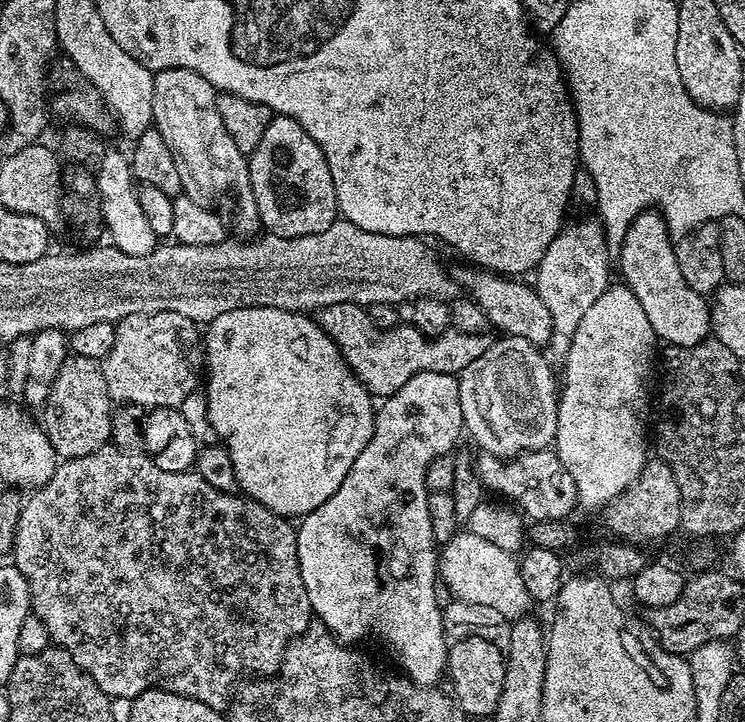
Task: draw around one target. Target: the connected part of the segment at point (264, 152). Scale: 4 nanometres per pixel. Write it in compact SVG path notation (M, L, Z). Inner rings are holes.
M273 115L270 126L266 126L266 134L262 134L262 142L248 156L248 177L254 194L256 213L260 216L260 228L269 236L278 238L302 238L306 234L322 234L322 230L330 230L330 226L338 218L336 195L334 194L334 178L330 178L330 166L326 166L326 154L306 134L306 130L294 118Z

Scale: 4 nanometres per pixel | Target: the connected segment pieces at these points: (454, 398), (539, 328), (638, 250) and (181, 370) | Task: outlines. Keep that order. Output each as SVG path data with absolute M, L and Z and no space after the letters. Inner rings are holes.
M419 372L410 382L403 384L392 396L383 401L384 405L379 405L374 430L370 434L370 442L362 446L362 454L354 458L354 466L342 478L342 486L318 506L318 510L309 512L307 516L299 521L296 528L296 541L298 542L298 566L302 570L302 583L306 585L306 598L310 598L315 619L323 624L333 636L342 644L349 646L355 645L356 640L364 640L367 636L373 636L376 640L388 644L392 651L392 656L397 660L399 671L403 675L411 678L416 684L423 688L430 688L439 685L439 680L443 679L448 663L448 639L444 635L444 617L443 609L440 609L436 603L434 595L434 584L438 581L438 545L432 527L430 526L430 510L428 509L429 490L426 486L426 470L430 462L439 456L447 456L453 450L456 439L459 438L460 432L465 431L464 419L462 418L462 402L460 401L460 381L456 376L442 374L441 372Z
M468 266L464 272L464 288L468 291L465 293L482 306L489 325L493 329L496 327L497 333L526 338L526 342L537 346L547 345L552 338L550 310L546 310L546 302L538 298L535 287L524 282L520 278L501 276L475 266Z
M645 210L641 216L632 220L631 226L624 235L624 241L620 243L618 249L620 272L624 275L623 283L636 295L638 302L642 302L642 310L646 310L646 318L650 318L650 326L656 331L657 337L665 345L685 348L709 339L712 332L712 313L709 301L695 293L682 278L675 252L674 240L668 231L664 217L656 210Z
M143 312L142 314L130 314L126 318L122 318L116 324L116 333L114 334L114 347L110 349L110 354L106 354L106 358L102 362L104 369L104 377L106 378L106 390L110 394L110 398L116 404L137 404L145 410L154 408L179 408L181 402L190 395L191 392L197 391L202 384L202 373L206 368L206 353L202 343L202 332L195 320L186 318L182 314L174 314L173 312Z

